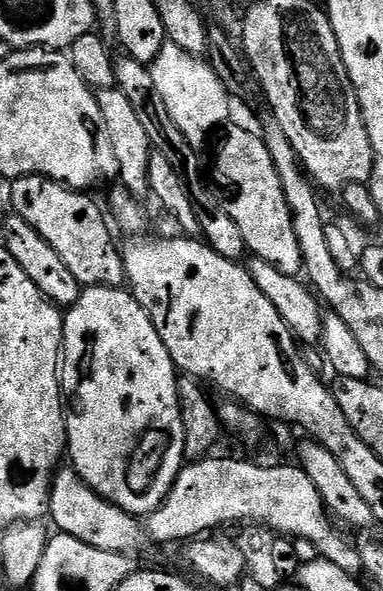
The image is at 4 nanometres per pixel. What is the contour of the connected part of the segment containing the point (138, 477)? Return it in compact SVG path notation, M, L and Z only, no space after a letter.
M89 287L81 290L76 304L67 308L64 315L64 346L60 368L60 390L67 403L64 413L64 430L68 433L67 458L69 460L72 458L70 460L72 470L78 473L80 480L96 495L101 495L106 501L118 505L123 511L128 511L137 517L147 517L162 506L164 499L174 485L174 481L180 476L181 467L185 466L186 463L177 378L176 363L170 357L166 345L162 345L162 337L158 337L158 329L154 329L146 309L142 309L142 305L138 305L138 301L132 296L131 290L119 287Z

